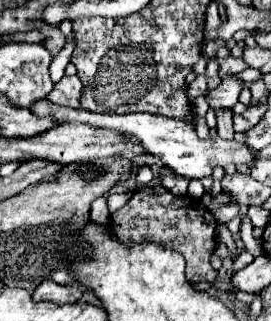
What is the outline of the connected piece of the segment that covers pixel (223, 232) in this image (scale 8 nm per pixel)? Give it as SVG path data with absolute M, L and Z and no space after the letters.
M218 224L216 229L216 237L219 242L222 242L227 246L231 255L237 256L239 251L236 247L232 233L227 228L226 224Z

